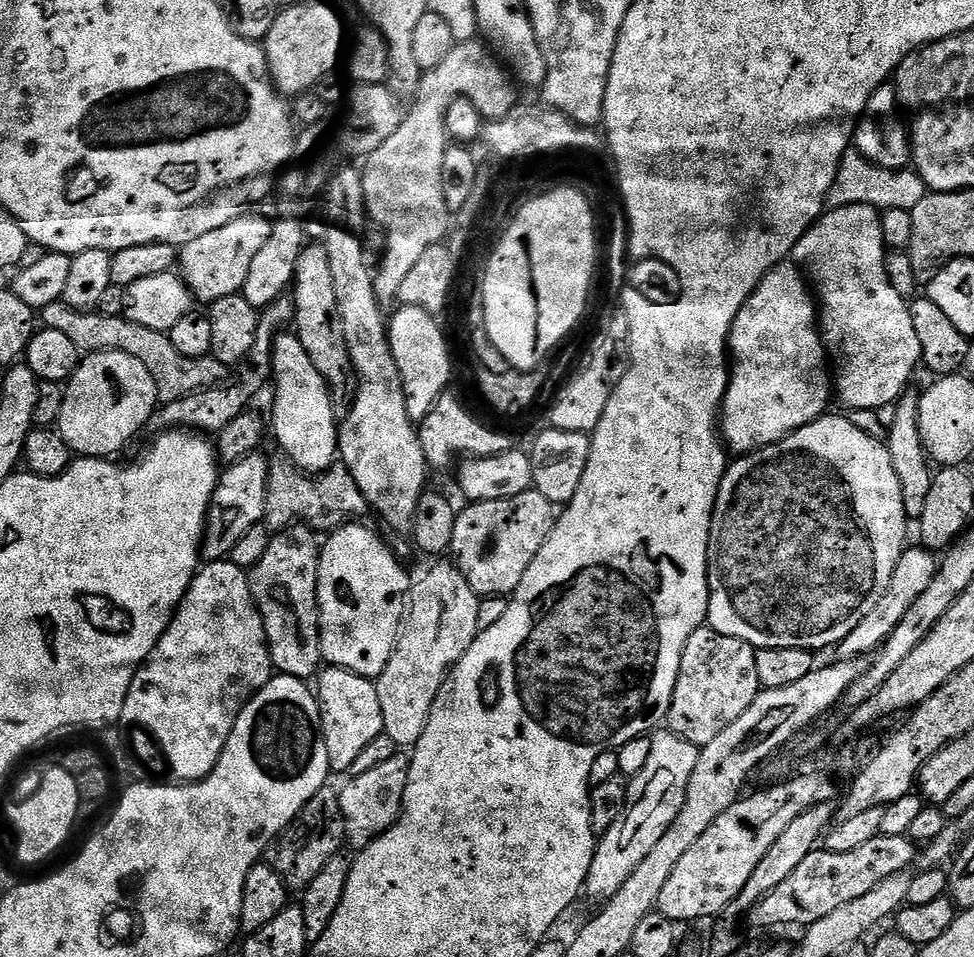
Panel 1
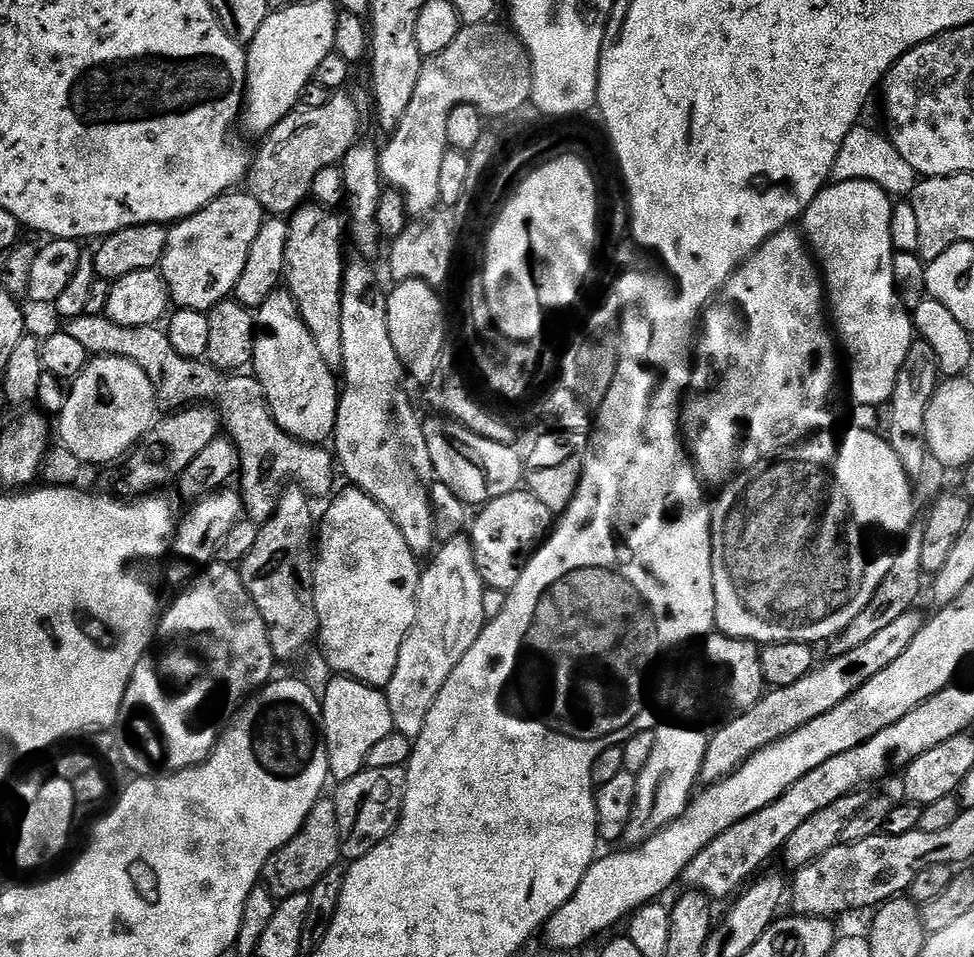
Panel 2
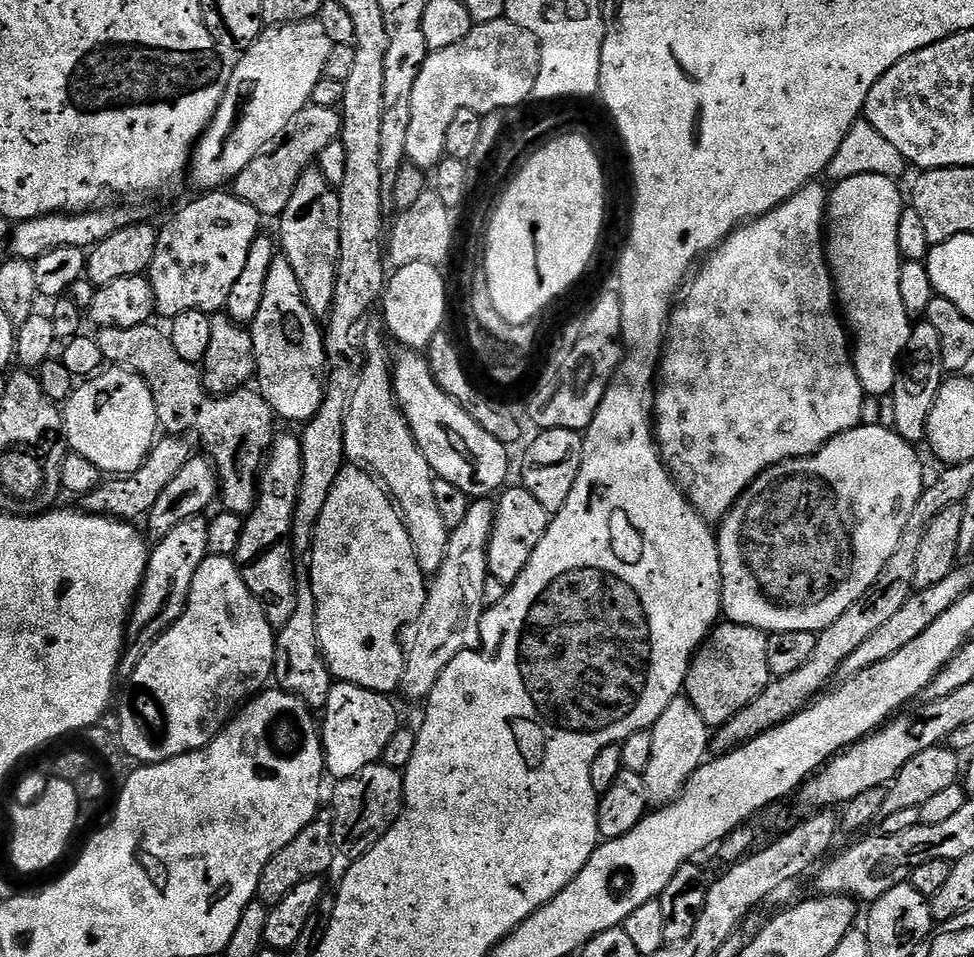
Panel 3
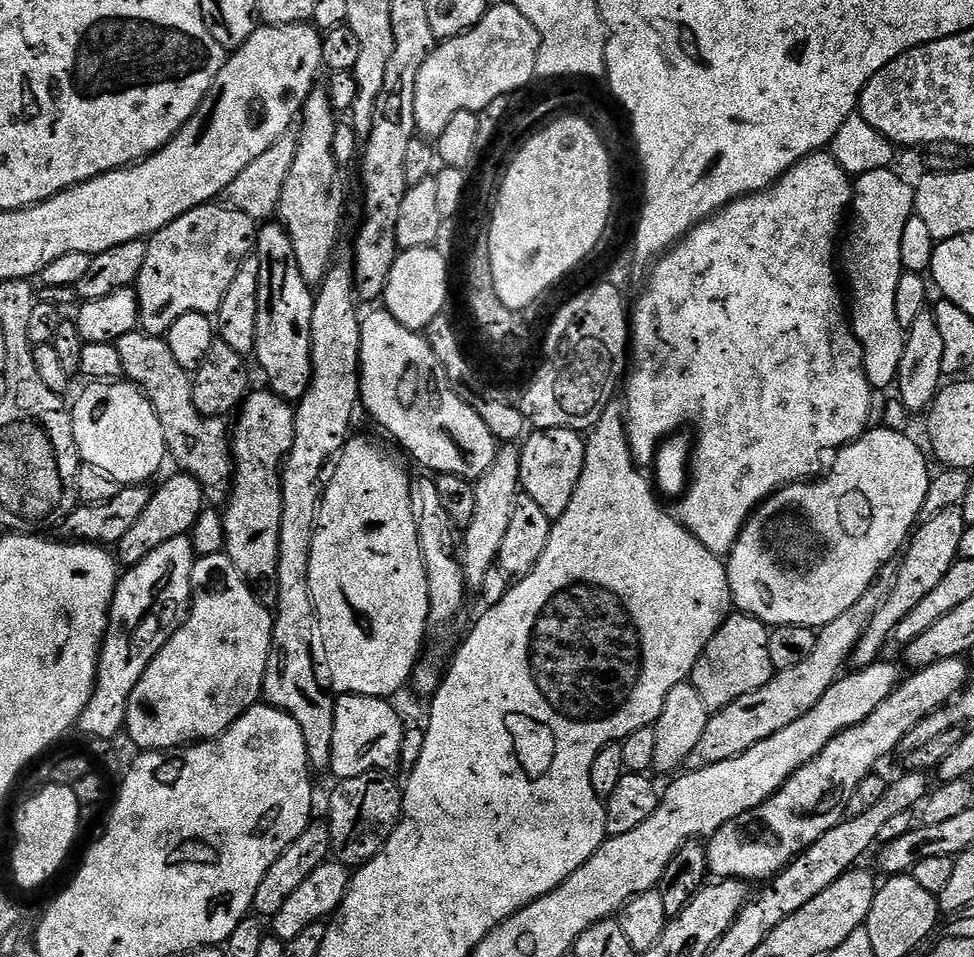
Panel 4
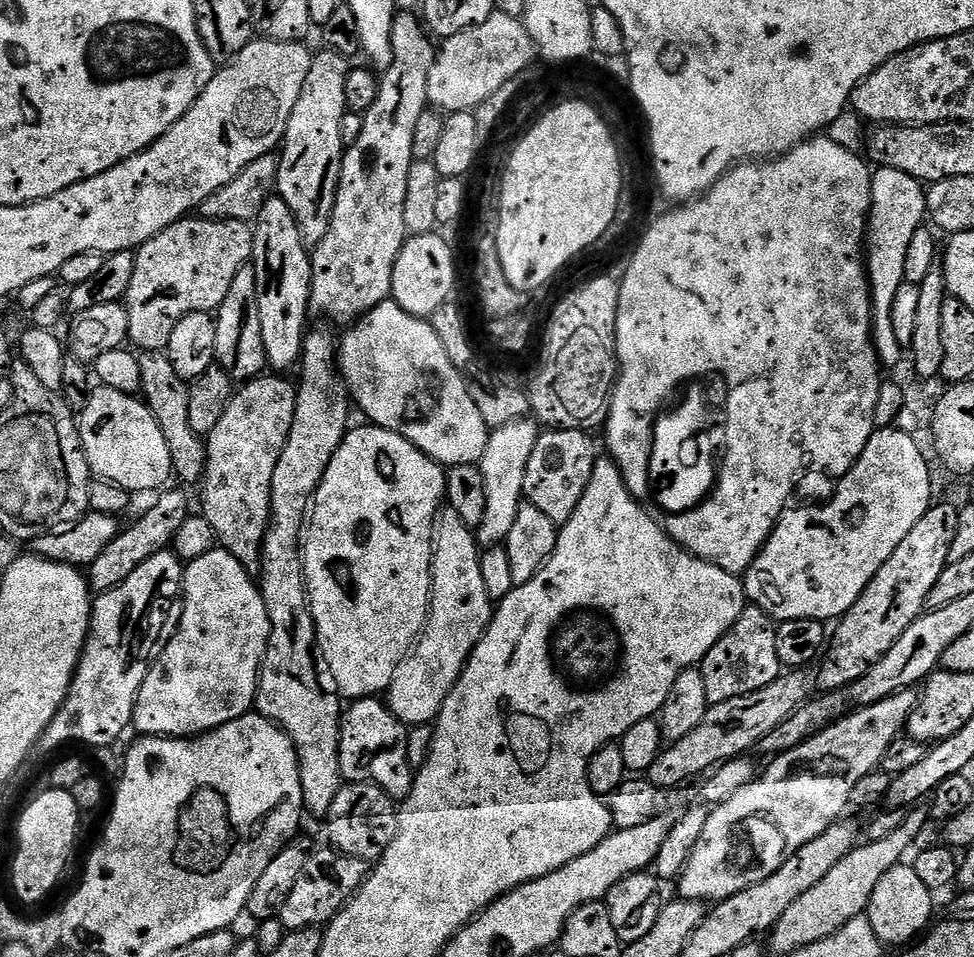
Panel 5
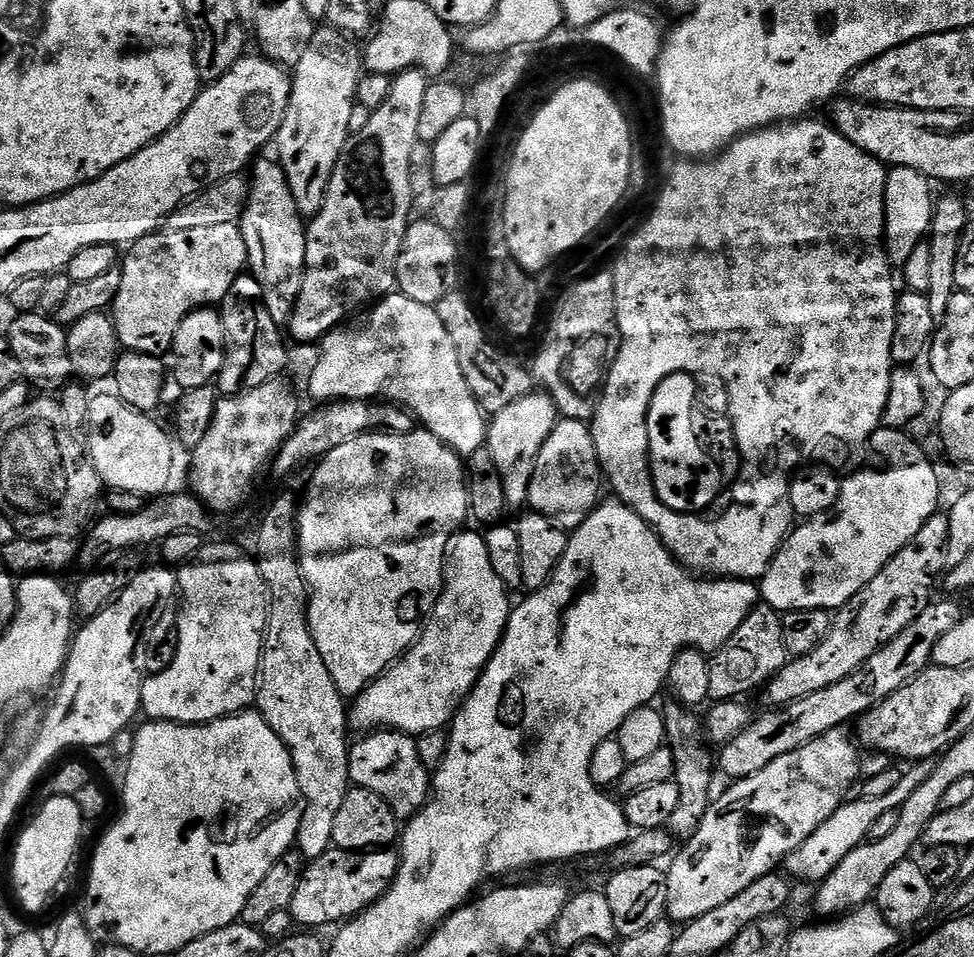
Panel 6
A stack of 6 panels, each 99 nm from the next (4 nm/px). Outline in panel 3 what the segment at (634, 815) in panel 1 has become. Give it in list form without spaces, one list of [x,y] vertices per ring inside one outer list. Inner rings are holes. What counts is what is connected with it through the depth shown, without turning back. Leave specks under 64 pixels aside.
[[[677,698],[666,706],[666,710],[662,710],[662,718],[658,718],[650,731],[654,738],[650,749],[650,766],[646,766],[642,775],[651,803],[663,806],[675,802],[682,795],[694,770],[705,763],[710,752],[710,729],[702,714],[694,710],[687,698]]]

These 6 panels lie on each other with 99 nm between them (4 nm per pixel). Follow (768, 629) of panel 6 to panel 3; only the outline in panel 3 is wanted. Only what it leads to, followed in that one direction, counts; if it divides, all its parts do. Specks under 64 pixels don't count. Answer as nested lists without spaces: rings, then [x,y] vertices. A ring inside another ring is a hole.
[[[720,622],[696,649],[684,679],[683,695],[694,706],[694,710],[702,714],[709,729],[715,730],[730,722],[730,718],[734,718],[738,710],[750,706],[750,702],[754,702],[754,698],[758,698],[762,690],[766,690],[773,679],[766,662],[768,638],[769,633],[761,628]]]

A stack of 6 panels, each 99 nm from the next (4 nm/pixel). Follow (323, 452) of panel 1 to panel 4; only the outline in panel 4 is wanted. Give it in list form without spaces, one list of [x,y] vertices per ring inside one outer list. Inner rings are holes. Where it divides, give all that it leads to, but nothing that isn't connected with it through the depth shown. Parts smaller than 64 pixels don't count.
[[[268,222],[256,233],[256,246],[254,255],[258,258],[258,330],[256,331],[256,350],[254,360],[260,363],[264,376],[268,379],[267,387],[276,395],[289,402],[299,402],[306,394],[312,382],[312,343],[310,342],[310,318],[312,317],[312,302],[314,299],[313,289],[302,278],[302,270],[298,270],[298,258],[294,258],[294,242],[288,236],[288,231],[279,222]]]

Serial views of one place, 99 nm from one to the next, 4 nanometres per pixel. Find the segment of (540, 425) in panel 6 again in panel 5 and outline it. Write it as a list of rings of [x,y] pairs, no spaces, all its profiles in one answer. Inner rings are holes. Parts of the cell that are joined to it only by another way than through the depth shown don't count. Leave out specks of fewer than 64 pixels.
[[[532,418],[515,420],[489,431],[484,457],[478,462],[486,482],[486,518],[482,518],[478,529],[481,545],[500,546],[508,539],[510,529],[514,527],[514,518],[518,518],[520,505],[525,503],[526,466],[530,466],[530,454],[534,454],[540,433],[537,421]]]

